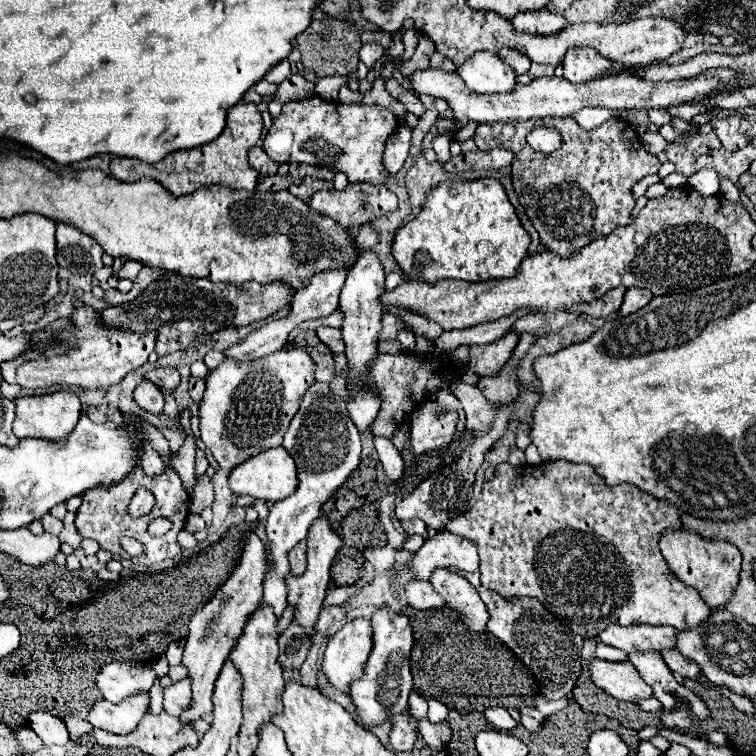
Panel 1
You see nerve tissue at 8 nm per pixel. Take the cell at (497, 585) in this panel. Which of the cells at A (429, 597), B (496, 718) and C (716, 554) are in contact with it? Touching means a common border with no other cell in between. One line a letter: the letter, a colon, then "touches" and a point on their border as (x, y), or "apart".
A: apart
B: apart
C: touches (675, 575)

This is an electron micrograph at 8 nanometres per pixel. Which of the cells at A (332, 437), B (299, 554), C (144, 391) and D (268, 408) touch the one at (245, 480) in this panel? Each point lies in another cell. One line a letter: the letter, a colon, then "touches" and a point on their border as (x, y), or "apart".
A: touches (296, 473)
B: apart
C: apart
D: touches (254, 455)

